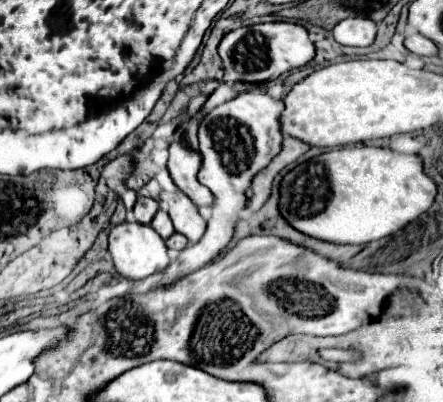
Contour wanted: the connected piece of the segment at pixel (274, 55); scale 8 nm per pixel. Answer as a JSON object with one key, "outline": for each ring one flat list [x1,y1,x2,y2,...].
{"outline":[[268,22,268,24,254,24,244,26,228,32,220,46,218,54,224,60,222,82,268,82,276,80,280,74,290,72,308,64,314,58,314,44,308,38,308,32,300,24,292,22]]}

